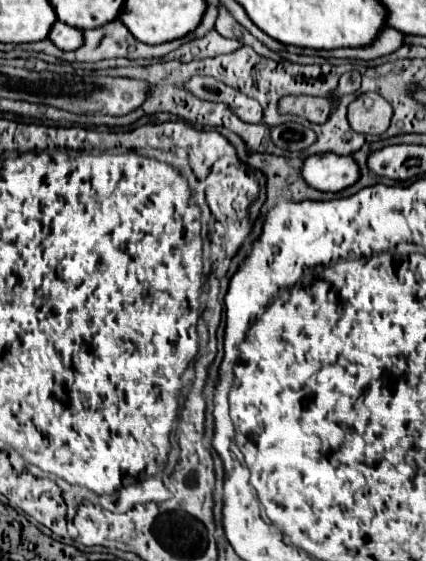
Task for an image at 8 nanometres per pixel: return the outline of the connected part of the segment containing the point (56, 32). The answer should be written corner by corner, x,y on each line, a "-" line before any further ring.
61,21
53,23
47,39
51,39
51,43
57,45
61,51
73,51
83,43
81,31
73,29
73,27
65,27
65,23
61,23

